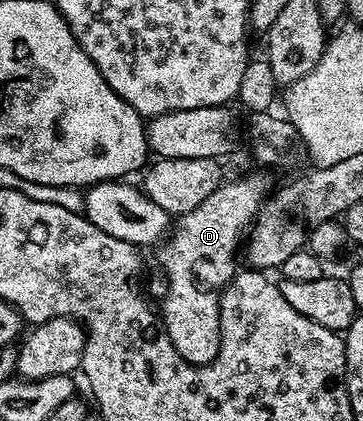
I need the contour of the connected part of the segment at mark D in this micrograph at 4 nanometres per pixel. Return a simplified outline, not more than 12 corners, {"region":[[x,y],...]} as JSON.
{"region":[[225,180],[159,246],[158,313],[185,363],[220,350],[220,295],[269,196]]}

